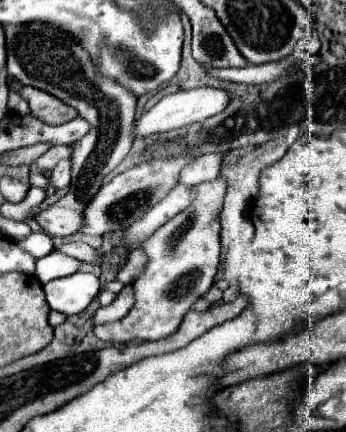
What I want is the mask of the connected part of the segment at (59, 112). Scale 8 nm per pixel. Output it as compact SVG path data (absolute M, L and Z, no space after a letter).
M21 87L21 95L29 103L31 113L37 115L39 119L51 123L51 125L55 125L55 123L67 123L67 121L71 121L71 119L77 117L77 113L75 113L73 107L65 105L57 97L45 93L45 91L39 91L35 87Z

